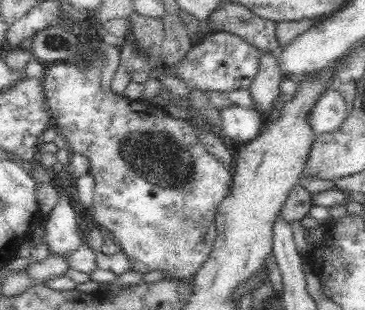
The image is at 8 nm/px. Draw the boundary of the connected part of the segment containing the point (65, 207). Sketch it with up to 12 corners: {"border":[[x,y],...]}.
{"border":[[69,193],[45,217],[49,254],[71,255],[84,235]]}

